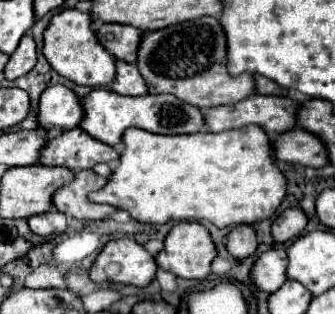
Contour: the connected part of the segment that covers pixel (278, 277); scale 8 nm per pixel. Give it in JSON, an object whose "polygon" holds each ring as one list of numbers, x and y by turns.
{"polygon":[[269,249,257,257,249,277,259,291,273,293,287,281,285,267,287,267,285,249]]}

